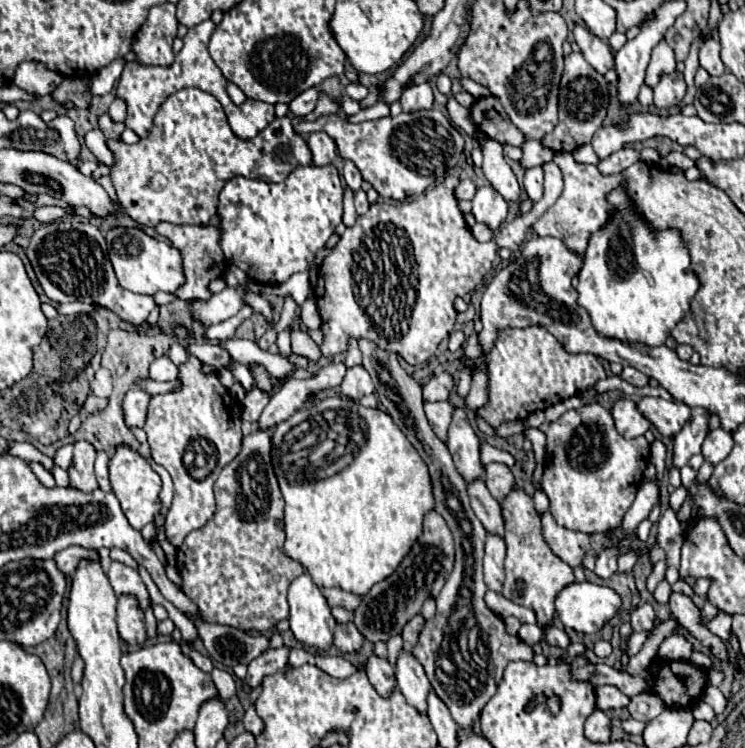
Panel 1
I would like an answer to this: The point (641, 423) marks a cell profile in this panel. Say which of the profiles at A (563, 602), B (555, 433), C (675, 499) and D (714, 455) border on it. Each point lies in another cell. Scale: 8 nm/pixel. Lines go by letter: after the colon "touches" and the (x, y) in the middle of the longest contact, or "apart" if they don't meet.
A: apart
B: touches (616, 429)
C: apart
D: apart

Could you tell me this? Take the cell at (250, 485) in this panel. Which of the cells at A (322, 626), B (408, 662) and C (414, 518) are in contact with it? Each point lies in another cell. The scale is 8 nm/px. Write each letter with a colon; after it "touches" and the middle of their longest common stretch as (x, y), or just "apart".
A: touches (287, 594)
B: apart
C: touches (284, 506)

